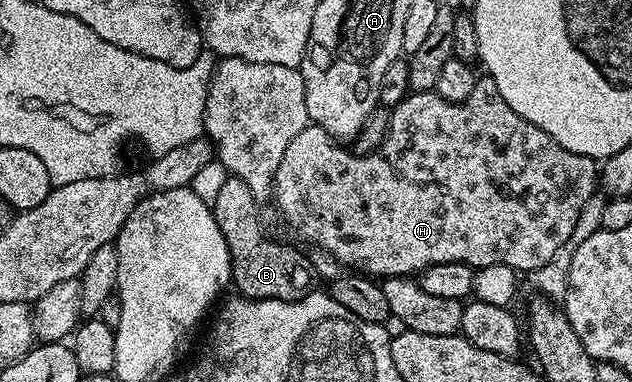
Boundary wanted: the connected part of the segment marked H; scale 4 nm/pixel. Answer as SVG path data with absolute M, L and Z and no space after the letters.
M480 75L473 86L473 94L469 94L469 98L465 98L460 104L443 100L434 90L411 92L400 104L395 105L393 112L394 115L403 116L403 120L392 119L388 123L385 138L376 152L360 154L350 147L344 146L340 141L334 140L321 126L308 123L307 128L301 130L301 134L297 134L297 138L293 138L293 142L289 142L289 147L285 149L285 154L281 158L281 166L277 166L273 204L279 207L284 222L301 239L316 244L320 253L331 256L339 261L340 265L347 267L348 264L351 267L348 269L358 270L372 278L390 278L392 276L407 278L412 274L422 273L424 268L452 260L468 264L474 269L504 264L514 268L516 273L528 274L539 266L545 266L553 258L553 254L568 241L577 223L577 218L580 217L582 207L596 195L596 161L585 154L573 154L569 150L565 150L565 146L561 146L553 138L549 138L549 134L545 134L545 130L541 130L537 126L533 126L533 122L521 118L521 114L514 112L505 102L505 98L501 98L501 90L497 90L497 82L493 82L493 78L489 75Z

